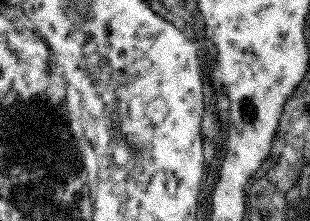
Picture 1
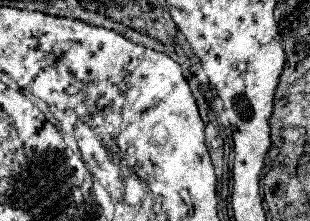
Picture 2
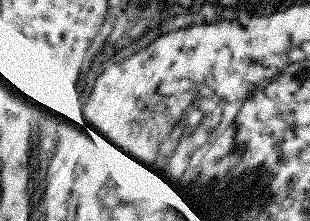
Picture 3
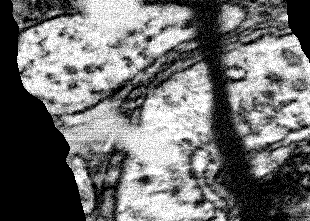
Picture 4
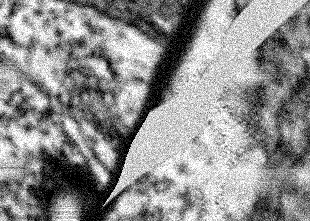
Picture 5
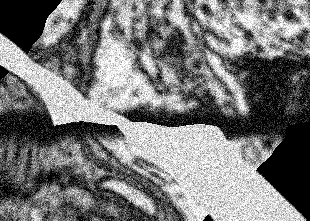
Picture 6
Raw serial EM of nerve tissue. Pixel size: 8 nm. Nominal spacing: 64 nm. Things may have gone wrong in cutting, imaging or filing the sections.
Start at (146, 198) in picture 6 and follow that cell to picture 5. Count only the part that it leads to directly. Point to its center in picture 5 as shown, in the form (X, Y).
(242, 196)

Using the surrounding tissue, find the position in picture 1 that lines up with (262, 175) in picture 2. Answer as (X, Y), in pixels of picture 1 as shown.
(247, 177)

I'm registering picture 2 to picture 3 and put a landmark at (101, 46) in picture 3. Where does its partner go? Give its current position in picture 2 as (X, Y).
(174, 36)

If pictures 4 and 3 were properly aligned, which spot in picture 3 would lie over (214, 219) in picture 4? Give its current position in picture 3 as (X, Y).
(233, 92)

